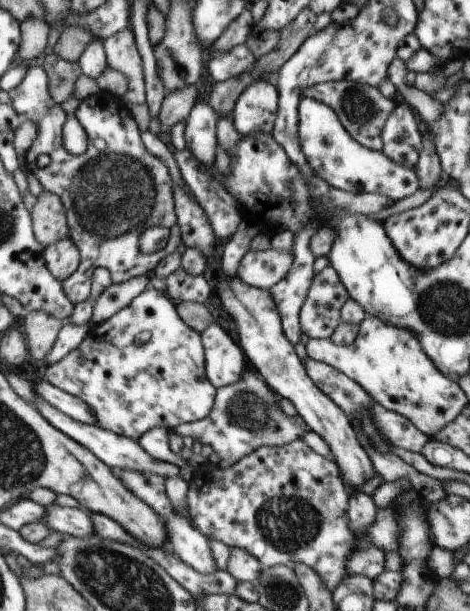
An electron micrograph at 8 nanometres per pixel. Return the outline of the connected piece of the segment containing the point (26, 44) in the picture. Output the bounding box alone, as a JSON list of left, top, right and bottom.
[17,16,51,60]

